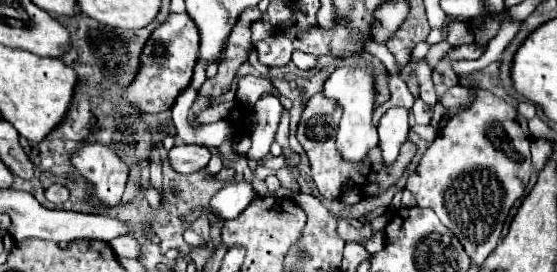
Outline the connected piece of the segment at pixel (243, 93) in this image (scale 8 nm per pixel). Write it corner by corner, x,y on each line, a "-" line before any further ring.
243,76
239,80
239,88
237,88
237,100
243,106
251,106
263,96
263,94
279,94
275,92
275,86
267,80
267,78
255,78
255,76

